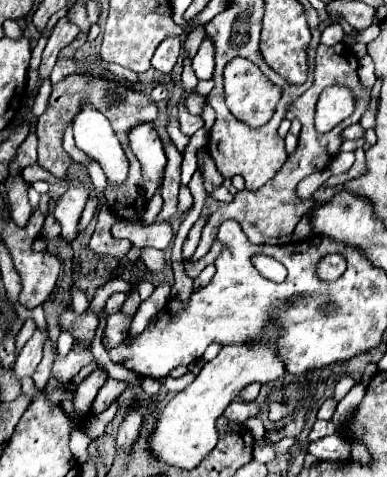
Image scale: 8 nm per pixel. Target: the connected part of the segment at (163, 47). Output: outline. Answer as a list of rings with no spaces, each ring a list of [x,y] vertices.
[[[168,36],[160,42],[160,46],[156,48],[154,52],[154,58],[152,58],[152,68],[162,72],[162,74],[170,74],[178,56],[180,56],[180,48],[182,48],[182,42],[178,36]]]

